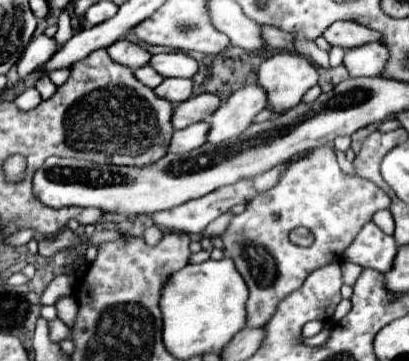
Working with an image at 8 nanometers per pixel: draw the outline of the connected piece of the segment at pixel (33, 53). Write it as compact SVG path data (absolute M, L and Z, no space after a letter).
M45 35L35 37L35 39L27 45L23 57L21 57L19 63L17 63L17 73L19 73L19 77L25 79L25 77L31 75L35 69L39 69L41 65L45 65L55 51L57 51L55 39L49 39L49 37L45 37Z

